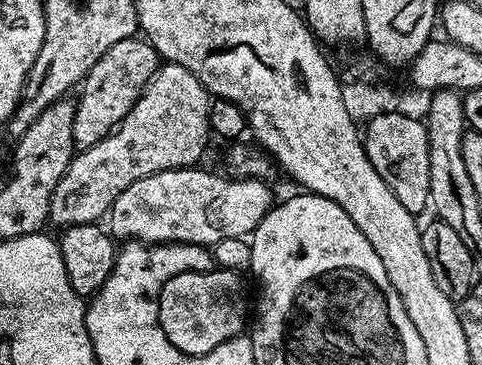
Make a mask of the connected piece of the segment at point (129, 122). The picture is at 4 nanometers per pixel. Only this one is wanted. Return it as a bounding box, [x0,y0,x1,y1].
[48,62,213,228]

